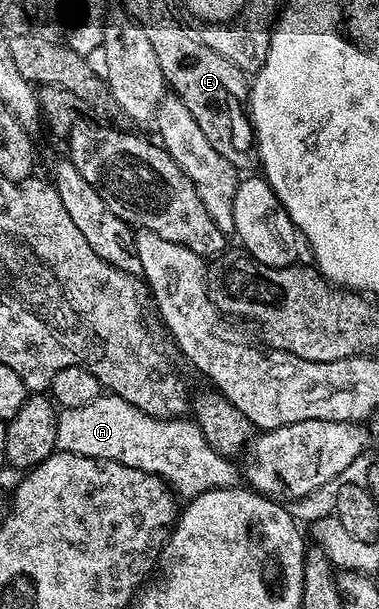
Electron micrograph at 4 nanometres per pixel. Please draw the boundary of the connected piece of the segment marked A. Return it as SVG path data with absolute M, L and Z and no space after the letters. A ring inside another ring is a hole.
M100 394L83 406L60 409L55 419L56 447L62 453L105 459L157 475L178 497L190 500L207 490L240 485L240 467L238 470L228 457L213 449L190 419L149 416L112 394Z

